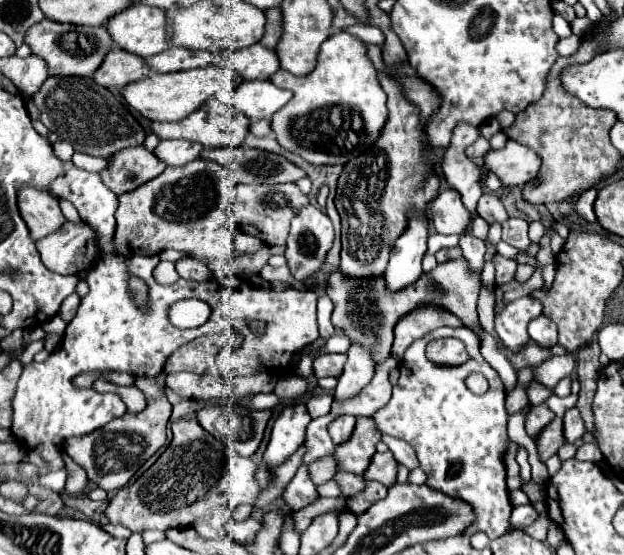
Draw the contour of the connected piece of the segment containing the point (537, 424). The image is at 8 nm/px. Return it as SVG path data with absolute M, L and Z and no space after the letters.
M545 403L539 405L539 407L531 407L531 411L529 411L529 415L527 415L527 425L525 425L527 435L529 435L533 441L537 441L539 431L545 429L545 425L549 425L549 423L553 421L553 417L555 417L555 413L553 413Z

